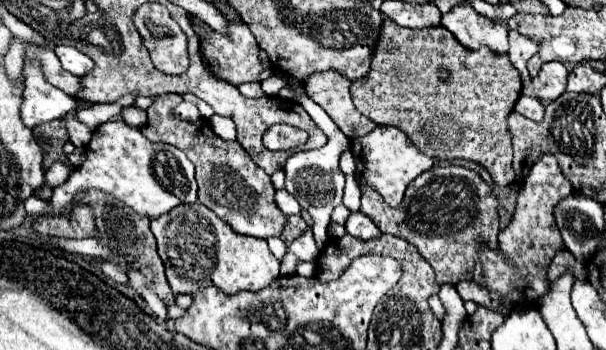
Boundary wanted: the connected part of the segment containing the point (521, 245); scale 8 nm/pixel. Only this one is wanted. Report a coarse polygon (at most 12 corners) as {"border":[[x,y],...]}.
{"border":[[540,156],[498,250],[482,246],[474,280],[502,314],[548,290],[564,248],[552,210],[572,194],[558,158]]}

